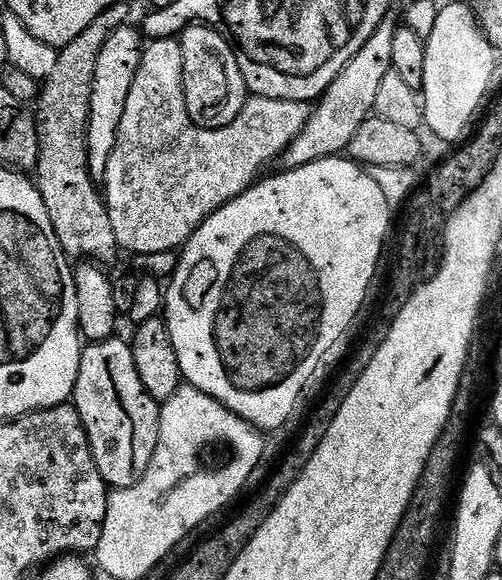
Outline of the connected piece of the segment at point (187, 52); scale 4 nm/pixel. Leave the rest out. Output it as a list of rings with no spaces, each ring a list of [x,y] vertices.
[[[194,25],[182,31],[179,36],[179,62],[187,113],[195,126],[218,131],[231,125],[231,121],[243,113],[245,101],[250,98],[251,92],[239,69],[233,47],[216,29]]]

